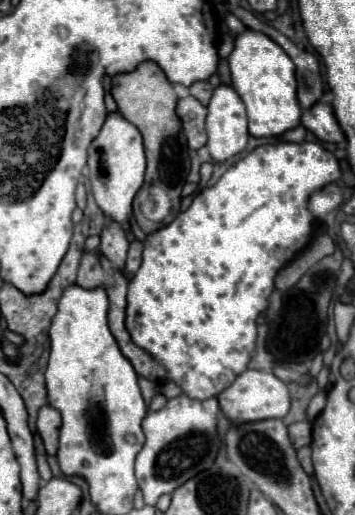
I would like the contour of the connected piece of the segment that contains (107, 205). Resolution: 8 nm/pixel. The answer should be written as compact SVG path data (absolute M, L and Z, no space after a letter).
M109 113L107 121L103 123L99 135L93 139L89 147L89 181L93 189L95 203L105 213L109 221L119 223L125 231L129 231L129 221L133 217L133 197L143 185L145 175L145 153L143 153L143 139L137 127L125 121L119 113Z

